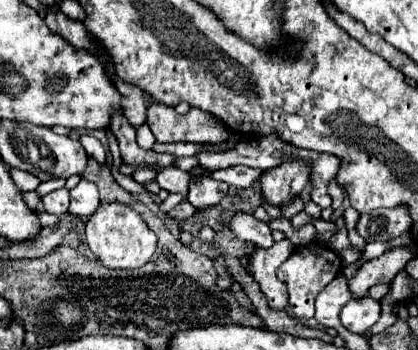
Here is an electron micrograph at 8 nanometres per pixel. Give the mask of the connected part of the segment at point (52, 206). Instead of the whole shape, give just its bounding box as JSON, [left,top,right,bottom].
[42,187,70,215]

